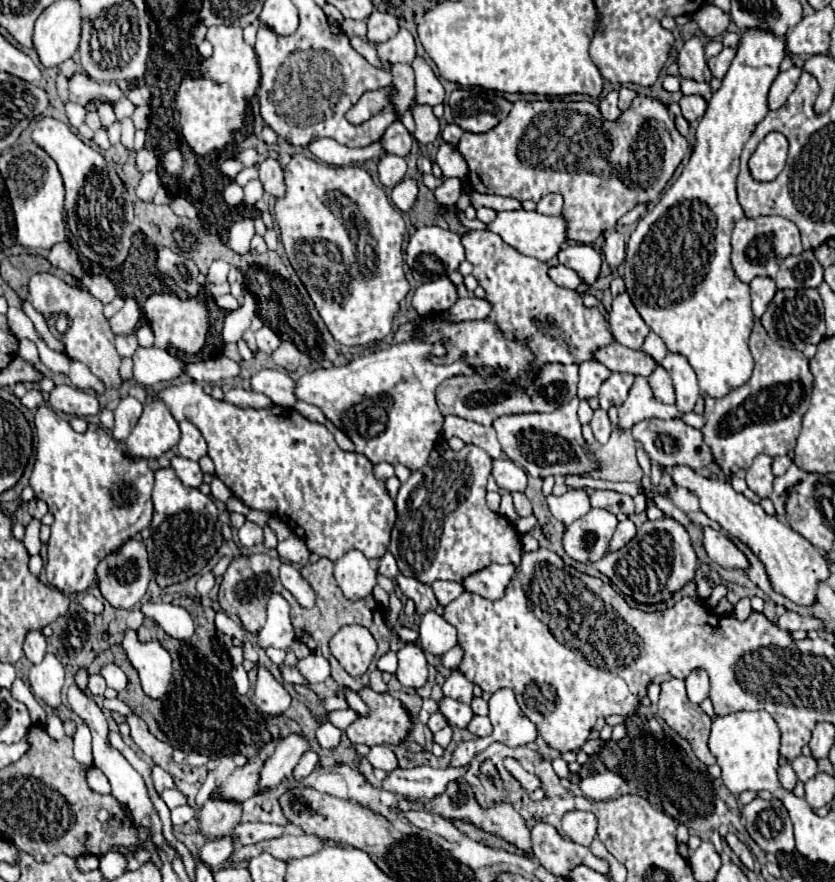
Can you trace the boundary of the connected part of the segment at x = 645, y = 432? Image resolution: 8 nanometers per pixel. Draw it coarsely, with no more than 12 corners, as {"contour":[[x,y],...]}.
{"contour":[[643,419],[633,437],[651,463],[701,471],[713,461],[681,419]]}

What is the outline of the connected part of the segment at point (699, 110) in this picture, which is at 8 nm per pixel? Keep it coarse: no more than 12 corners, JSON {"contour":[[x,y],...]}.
{"contour":[[699,95],[679,101],[689,123],[701,119],[707,101]]}

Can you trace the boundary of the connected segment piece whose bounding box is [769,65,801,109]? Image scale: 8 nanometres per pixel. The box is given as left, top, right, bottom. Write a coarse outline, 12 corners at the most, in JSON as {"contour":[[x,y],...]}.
{"contour":[[801,67],[777,75],[769,91],[769,107],[779,109],[795,89]]}

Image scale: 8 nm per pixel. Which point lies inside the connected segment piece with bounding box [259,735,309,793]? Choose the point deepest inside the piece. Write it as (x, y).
(278, 768)

